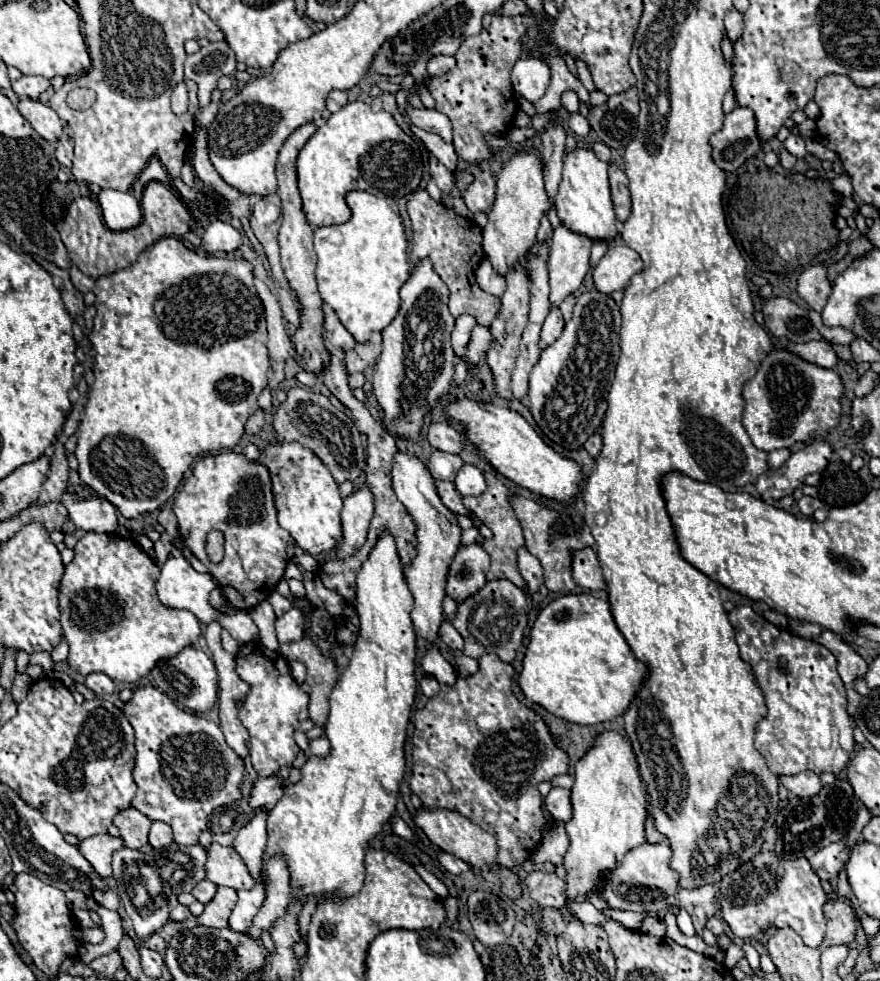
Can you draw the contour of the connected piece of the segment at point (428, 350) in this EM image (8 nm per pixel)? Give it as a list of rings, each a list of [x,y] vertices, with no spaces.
[[[421,261],[401,287],[401,309],[397,317],[383,329],[383,351],[373,373],[373,391],[383,409],[383,427],[401,439],[415,441],[425,413],[449,391],[457,357],[449,339],[455,319],[447,309],[447,301],[447,285],[433,273],[431,261]]]

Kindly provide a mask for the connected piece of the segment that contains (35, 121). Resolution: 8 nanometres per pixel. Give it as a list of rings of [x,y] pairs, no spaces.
[[[21,97],[17,103],[17,109],[43,139],[57,141],[61,137],[61,131],[63,131],[61,119],[49,105],[43,105],[41,101],[35,101],[29,97]]]

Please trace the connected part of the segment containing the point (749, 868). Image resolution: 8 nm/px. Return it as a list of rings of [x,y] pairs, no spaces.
[[[773,851],[759,853],[753,861],[749,861],[749,865],[741,865],[741,869],[723,877],[717,899],[723,907],[723,919],[741,939],[749,939],[769,925],[789,925],[801,935],[805,945],[819,947],[823,943],[825,917],[821,907],[825,903],[825,891],[807,859],[777,861]]]

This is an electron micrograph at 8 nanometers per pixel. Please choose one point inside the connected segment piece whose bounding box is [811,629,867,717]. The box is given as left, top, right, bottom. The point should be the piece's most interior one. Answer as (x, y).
(851, 666)

